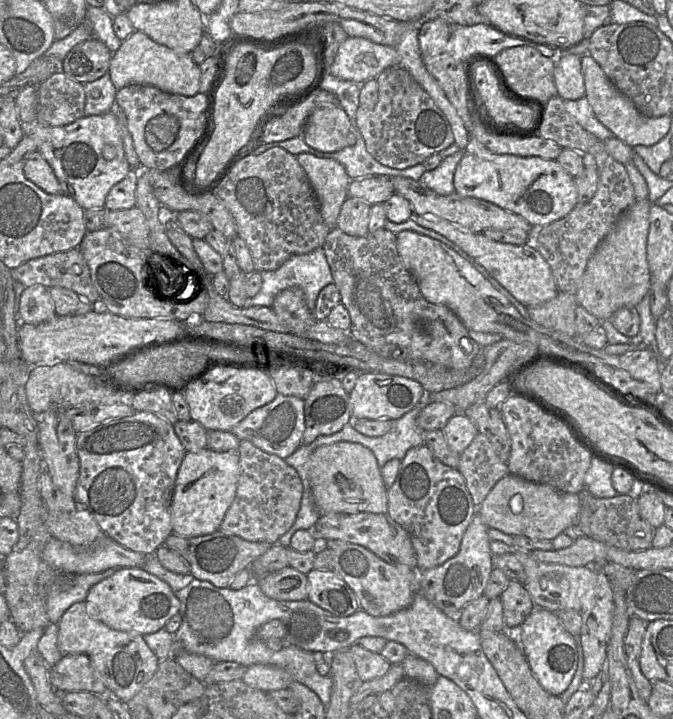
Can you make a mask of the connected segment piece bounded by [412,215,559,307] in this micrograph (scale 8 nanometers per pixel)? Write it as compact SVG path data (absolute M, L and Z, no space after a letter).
M414 215L412 218L418 225L443 235L459 246L525 307L545 303L558 294L559 290L550 266L533 243L527 242L524 245L499 243L482 233L470 232L436 216Z

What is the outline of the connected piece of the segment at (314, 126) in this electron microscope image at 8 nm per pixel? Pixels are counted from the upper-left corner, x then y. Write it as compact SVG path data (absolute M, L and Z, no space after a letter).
M341 106L318 107L308 116L301 136L315 150L335 152L347 147L350 127L350 120Z

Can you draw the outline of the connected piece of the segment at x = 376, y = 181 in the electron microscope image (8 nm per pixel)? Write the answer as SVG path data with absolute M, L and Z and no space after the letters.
M374 176L350 180L348 196L359 198L369 204L383 204L393 194L392 177Z

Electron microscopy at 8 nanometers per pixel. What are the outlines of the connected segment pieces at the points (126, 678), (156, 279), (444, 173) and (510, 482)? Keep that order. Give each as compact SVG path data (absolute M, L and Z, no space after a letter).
M85 602L72 604L57 623L57 647L63 654L85 654L106 686L108 694L127 702L133 698L155 674L159 659L138 633L118 631L91 618L86 611Z
M154 254L149 259L147 281L148 284L156 285L156 291L165 297L176 298L176 295L183 289L184 275L179 267L175 265L168 255Z
M462 150L449 155L432 171L425 171L419 181L441 196L454 193L454 173L462 157L466 154Z
M508 473L490 490L477 512L489 528L505 534L523 535L534 540L553 540L577 522L580 494L561 492L551 485L532 482Z

